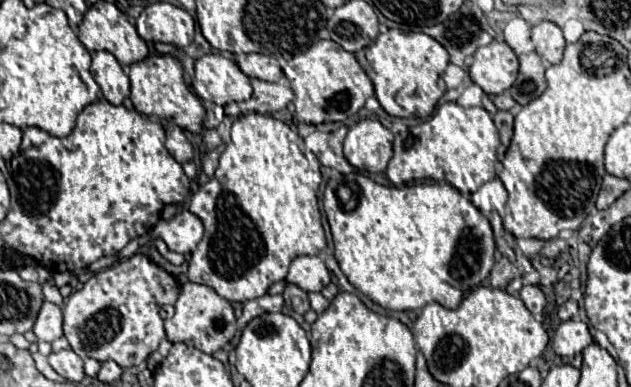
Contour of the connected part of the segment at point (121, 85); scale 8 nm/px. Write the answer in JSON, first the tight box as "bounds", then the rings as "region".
{"bounds":[91,51,129,105],"region":[[[95,51],[91,63],[91,75],[95,77],[97,85],[103,91],[103,97],[113,103],[121,105],[123,99],[129,97],[129,77],[125,75],[119,61],[107,51]]]}

